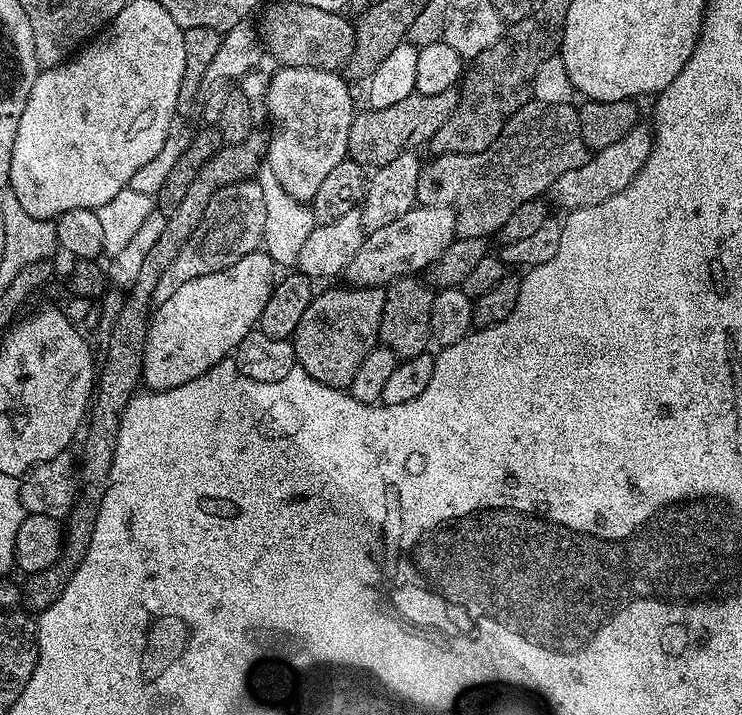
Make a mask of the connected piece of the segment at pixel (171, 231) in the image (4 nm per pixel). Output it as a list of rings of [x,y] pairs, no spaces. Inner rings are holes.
[[[251,134],[242,142],[225,145],[219,151],[215,152],[211,160],[205,162],[202,166],[202,170],[198,170],[198,178],[194,178],[194,182],[190,182],[190,190],[186,190],[186,198],[182,198],[181,204],[178,205],[178,210],[174,210],[174,214],[167,216],[168,221],[166,222],[166,227],[162,229],[162,234],[157,239],[157,242],[154,243],[154,246],[148,251],[146,258],[143,259],[142,266],[139,268],[138,278],[134,279],[130,291],[125,295],[122,310],[119,313],[119,317],[115,320],[114,330],[111,331],[110,346],[102,351],[104,361],[101,359],[98,364],[98,379],[94,385],[96,393],[90,405],[90,423],[87,425],[87,428],[89,427],[88,433],[86,433],[87,428],[83,433],[83,436],[85,435],[84,453],[78,456],[76,501],[73,502],[72,508],[67,514],[66,523],[62,528],[64,547],[60,549],[58,558],[54,562],[50,562],[50,566],[46,566],[46,570],[38,570],[37,572],[31,573],[25,579],[28,581],[23,581],[22,584],[22,599],[33,613],[39,614],[46,611],[58,599],[62,594],[62,590],[66,590],[66,582],[70,582],[74,570],[78,570],[78,566],[82,566],[82,558],[86,558],[86,550],[90,550],[90,538],[94,538],[94,522],[98,522],[98,510],[102,506],[102,498],[108,485],[110,462],[114,458],[114,446],[116,445],[116,434],[120,425],[120,418],[129,400],[132,399],[134,393],[142,384],[144,351],[148,345],[148,322],[150,319],[150,309],[153,307],[152,295],[154,294],[154,286],[158,286],[158,278],[162,278],[162,274],[166,274],[170,262],[174,262],[174,258],[178,258],[178,250],[182,250],[182,246],[186,246],[186,242],[190,242],[194,230],[198,230],[206,206],[211,202],[217,190],[236,181],[249,180],[255,177],[262,166],[262,161],[266,153],[267,137],[263,134]]]

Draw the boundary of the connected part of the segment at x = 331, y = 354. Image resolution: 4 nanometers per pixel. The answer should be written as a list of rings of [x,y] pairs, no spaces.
[[[328,288],[325,292],[317,291],[312,297],[310,306],[302,313],[298,322],[298,330],[291,336],[292,348],[296,352],[296,363],[310,378],[322,382],[331,388],[347,390],[350,382],[354,382],[354,374],[358,366],[362,366],[362,358],[377,347],[382,326],[382,306],[386,306],[384,288]]]

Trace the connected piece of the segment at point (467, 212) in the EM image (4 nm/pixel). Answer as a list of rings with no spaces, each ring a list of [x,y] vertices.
[[[529,101],[513,114],[516,120],[516,132],[507,132],[504,128],[500,139],[492,147],[478,154],[454,154],[447,152],[441,156],[433,155],[432,161],[425,163],[420,170],[416,199],[426,206],[446,206],[456,211],[458,217],[456,231],[466,238],[488,238],[499,233],[502,222],[522,206],[522,202],[543,197],[566,170],[578,170],[588,161],[590,149],[582,142],[580,113],[572,104],[546,104]]]

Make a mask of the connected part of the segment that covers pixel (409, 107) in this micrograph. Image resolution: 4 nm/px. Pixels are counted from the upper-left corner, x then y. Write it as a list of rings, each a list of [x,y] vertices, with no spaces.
[[[456,88],[442,90],[442,94],[422,94],[413,92],[402,98],[402,102],[394,102],[394,106],[373,108],[353,115],[348,139],[348,156],[360,164],[375,170],[403,152],[418,149],[419,144],[427,145],[438,134],[442,122],[454,114],[460,104],[460,94]]]

